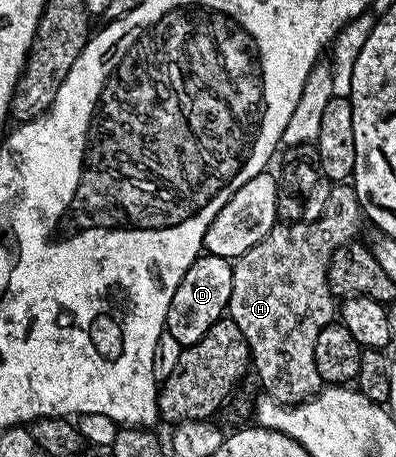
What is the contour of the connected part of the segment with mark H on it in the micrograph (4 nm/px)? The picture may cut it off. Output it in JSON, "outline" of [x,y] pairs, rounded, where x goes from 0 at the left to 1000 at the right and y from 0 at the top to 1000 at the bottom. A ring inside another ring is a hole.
{"outline":[[[846,400],[831,418],[831,453],[821,453],[811,479],[699,488],[649,534],[629,540],[629,549],[591,565],[588,637],[578,646],[571,691],[598,707],[598,716],[609,716],[609,733],[619,733],[639,816],[664,840],[662,858],[712,886],[750,886],[795,867],[818,840],[801,812],[795,761],[801,733],[811,733],[816,718],[851,694],[851,659],[838,648],[826,608],[833,562],[846,545],[894,530],[909,516],[907,490],[919,490],[919,484],[894,403]]]}

